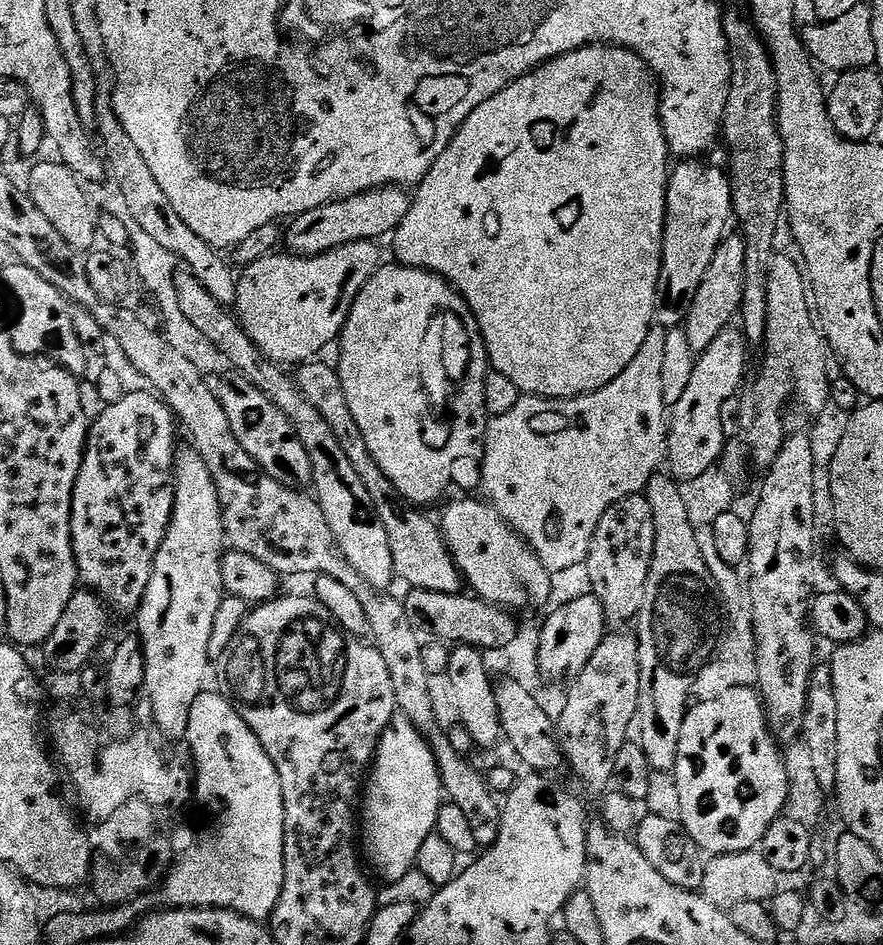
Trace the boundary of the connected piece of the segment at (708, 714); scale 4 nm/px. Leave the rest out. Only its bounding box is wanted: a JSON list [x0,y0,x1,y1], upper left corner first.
[674,686,789,856]

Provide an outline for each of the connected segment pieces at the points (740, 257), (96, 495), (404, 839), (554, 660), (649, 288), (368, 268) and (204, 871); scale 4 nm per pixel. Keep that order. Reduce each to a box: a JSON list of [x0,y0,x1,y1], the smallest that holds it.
[[683,234,746,353],[72,391,178,613],[362,718,441,880],[538,594,604,682],[391,44,670,400],[235,240,381,366],[152,690,284,921]]

